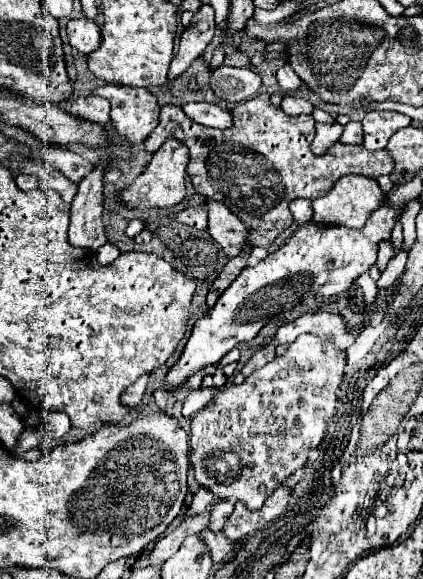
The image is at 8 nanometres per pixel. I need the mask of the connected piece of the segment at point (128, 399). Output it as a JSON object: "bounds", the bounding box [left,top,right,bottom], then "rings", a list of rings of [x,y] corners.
{"bounds":[121,375,149,409],"rings":[[[143,375],[135,385],[127,387],[125,393],[123,393],[123,397],[121,397],[121,403],[127,405],[127,407],[131,407],[131,409],[135,409],[135,407],[141,403],[141,397],[143,397],[143,393],[145,393],[147,379],[149,379],[149,375]]]}

